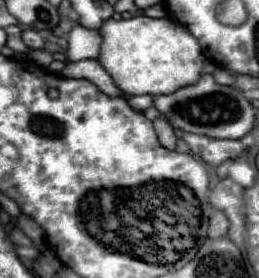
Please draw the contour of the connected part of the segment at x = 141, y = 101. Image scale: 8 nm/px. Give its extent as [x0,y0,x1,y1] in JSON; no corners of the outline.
[127,95,153,111]

